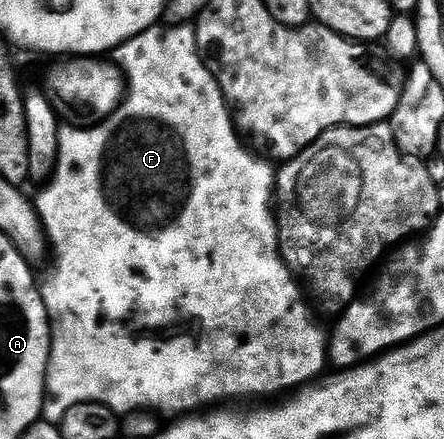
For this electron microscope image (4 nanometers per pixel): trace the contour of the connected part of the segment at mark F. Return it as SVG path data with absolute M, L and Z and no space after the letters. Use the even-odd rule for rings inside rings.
M156 25L147 31L142 31L137 37L133 37L129 42L122 43L116 47L113 52L113 59L121 68L125 83L129 90L121 103L121 112L123 111L123 131L71 131L62 136L59 141L59 162L56 166L54 175L51 176L47 187L37 199L37 210L39 218L45 228L45 234L53 248L53 259L55 255L55 272L47 279L47 284L42 284L43 304L51 320L51 352L47 362L47 395L55 398L62 405L73 403L100 403L105 405L116 413L160 413L164 411L171 417L179 417L184 413L195 413L200 410L202 403L211 403L207 405L219 405L222 399L239 399L242 395L275 395L278 391L290 392L292 389L298 389L312 381L318 380L324 374L324 367L329 361L329 339L313 320L307 319L303 311L291 311L295 307L295 302L299 299L299 287L294 283L292 272L283 257L279 253L279 232L277 230L276 216L271 216L271 190L275 187L275 171L270 167L272 164L266 158L254 159L249 152L243 148L244 142L241 140L233 112L223 97L223 90L219 88L219 83L214 75L208 69L206 63L199 55L199 47L195 43L195 28L191 25L181 27Z

